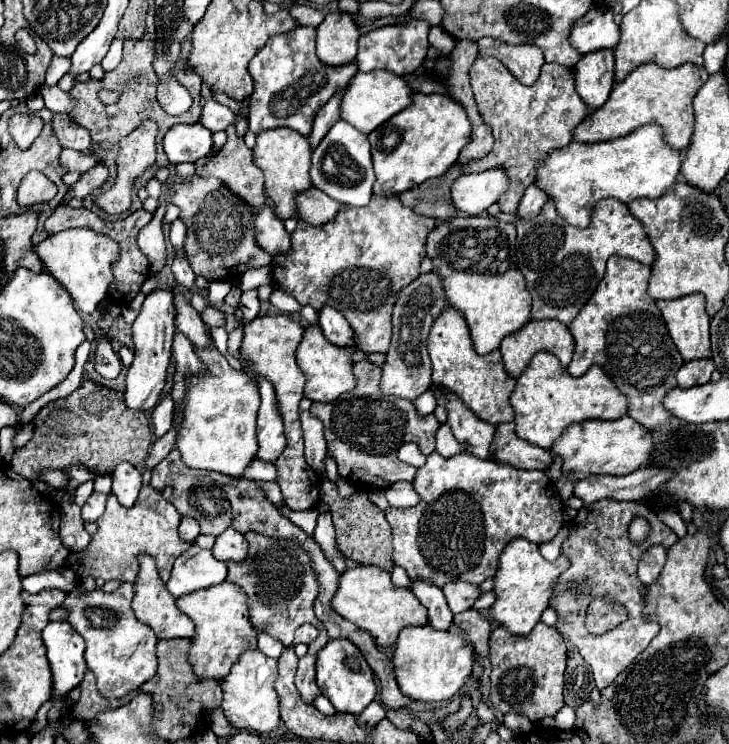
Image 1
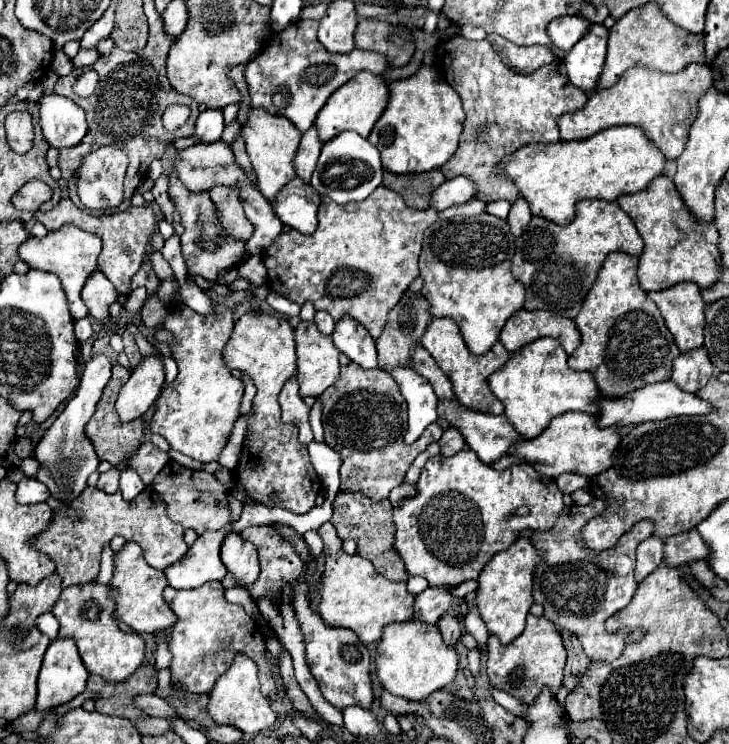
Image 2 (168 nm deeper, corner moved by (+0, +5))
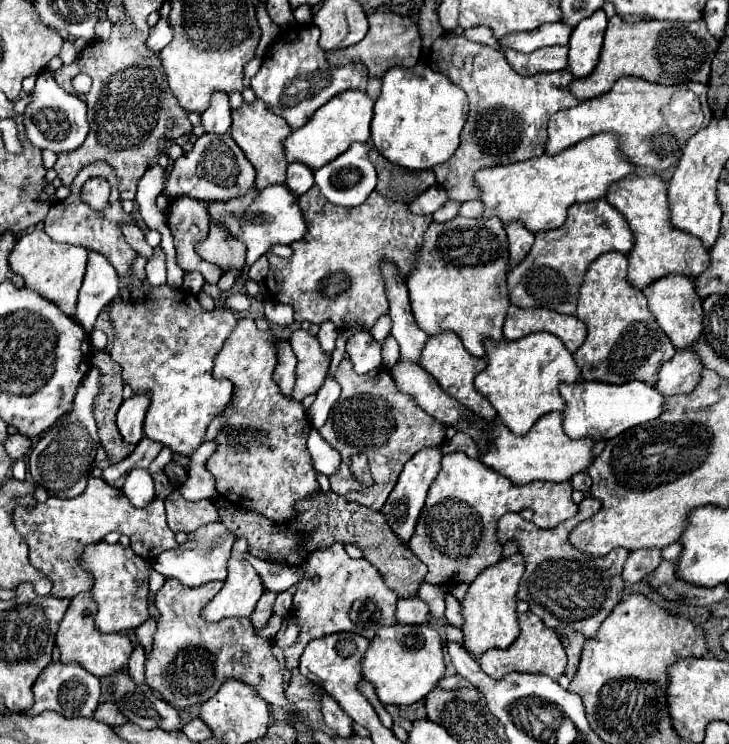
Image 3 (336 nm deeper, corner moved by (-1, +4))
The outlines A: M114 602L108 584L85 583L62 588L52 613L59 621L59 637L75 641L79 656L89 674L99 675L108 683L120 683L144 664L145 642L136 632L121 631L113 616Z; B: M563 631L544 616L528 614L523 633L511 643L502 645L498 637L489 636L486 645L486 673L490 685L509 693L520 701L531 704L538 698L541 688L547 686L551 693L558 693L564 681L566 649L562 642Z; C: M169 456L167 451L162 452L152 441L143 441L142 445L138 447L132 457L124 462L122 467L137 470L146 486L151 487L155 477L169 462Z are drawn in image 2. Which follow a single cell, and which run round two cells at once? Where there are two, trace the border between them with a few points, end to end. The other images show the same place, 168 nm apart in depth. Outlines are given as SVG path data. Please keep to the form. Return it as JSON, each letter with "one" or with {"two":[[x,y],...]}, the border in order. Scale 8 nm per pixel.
{"A":"one","B":"one","C":"one"}

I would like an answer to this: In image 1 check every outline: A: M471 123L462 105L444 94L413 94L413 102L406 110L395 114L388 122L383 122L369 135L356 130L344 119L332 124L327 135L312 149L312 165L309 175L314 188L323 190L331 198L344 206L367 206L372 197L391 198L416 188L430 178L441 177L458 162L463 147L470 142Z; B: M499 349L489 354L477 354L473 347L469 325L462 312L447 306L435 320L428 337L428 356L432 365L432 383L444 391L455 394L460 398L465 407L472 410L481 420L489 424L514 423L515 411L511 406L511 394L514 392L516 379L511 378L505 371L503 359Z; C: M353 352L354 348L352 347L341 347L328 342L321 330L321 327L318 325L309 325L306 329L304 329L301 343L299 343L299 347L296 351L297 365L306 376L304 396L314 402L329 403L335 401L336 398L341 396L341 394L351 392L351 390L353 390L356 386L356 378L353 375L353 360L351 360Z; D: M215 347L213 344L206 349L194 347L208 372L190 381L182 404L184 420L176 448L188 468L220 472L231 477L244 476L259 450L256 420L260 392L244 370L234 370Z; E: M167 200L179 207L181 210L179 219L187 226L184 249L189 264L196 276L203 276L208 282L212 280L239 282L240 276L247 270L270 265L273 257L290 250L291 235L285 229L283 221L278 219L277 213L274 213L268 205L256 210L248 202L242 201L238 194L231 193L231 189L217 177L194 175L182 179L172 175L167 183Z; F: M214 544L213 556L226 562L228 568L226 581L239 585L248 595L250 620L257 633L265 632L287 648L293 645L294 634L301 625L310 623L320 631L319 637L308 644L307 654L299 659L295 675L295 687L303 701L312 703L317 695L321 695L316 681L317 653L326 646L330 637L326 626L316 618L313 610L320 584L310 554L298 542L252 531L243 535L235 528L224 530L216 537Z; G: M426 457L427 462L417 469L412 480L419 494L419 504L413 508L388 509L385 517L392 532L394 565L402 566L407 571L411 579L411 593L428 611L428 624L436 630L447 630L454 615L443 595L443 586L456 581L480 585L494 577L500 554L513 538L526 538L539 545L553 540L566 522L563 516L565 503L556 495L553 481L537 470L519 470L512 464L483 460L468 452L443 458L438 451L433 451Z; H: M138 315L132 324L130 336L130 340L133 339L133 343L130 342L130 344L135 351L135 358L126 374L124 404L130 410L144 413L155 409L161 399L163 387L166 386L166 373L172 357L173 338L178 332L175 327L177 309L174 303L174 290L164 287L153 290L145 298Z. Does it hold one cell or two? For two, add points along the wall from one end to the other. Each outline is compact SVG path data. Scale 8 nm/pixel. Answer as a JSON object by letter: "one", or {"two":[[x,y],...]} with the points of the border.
{"A":{"two":[[368,135],[374,174],[374,182],[371,188],[372,196]]},"B":"one","C":"one","D":"one","E":{"two":[[257,210],[254,220],[254,239],[274,256]]},"F":{"two":[[244,535],[247,542],[247,553],[244,558],[241,561],[225,561]]},"G":{"two":[[411,580],[421,577],[434,583],[441,589]]},"H":"one"}

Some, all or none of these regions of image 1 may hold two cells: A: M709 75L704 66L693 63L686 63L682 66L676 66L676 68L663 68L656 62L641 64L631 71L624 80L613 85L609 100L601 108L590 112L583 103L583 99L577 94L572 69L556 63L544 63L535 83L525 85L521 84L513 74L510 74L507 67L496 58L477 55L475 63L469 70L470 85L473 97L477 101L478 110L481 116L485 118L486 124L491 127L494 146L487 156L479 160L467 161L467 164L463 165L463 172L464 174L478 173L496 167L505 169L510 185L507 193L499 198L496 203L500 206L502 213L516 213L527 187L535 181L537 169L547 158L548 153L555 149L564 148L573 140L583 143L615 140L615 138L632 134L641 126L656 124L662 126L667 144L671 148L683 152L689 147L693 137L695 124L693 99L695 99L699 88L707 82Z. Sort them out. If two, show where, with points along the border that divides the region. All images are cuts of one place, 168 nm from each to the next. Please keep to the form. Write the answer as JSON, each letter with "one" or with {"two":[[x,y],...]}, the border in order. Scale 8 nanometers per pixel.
{"A":{"two":[[589,111],[572,130],[573,139]]}}

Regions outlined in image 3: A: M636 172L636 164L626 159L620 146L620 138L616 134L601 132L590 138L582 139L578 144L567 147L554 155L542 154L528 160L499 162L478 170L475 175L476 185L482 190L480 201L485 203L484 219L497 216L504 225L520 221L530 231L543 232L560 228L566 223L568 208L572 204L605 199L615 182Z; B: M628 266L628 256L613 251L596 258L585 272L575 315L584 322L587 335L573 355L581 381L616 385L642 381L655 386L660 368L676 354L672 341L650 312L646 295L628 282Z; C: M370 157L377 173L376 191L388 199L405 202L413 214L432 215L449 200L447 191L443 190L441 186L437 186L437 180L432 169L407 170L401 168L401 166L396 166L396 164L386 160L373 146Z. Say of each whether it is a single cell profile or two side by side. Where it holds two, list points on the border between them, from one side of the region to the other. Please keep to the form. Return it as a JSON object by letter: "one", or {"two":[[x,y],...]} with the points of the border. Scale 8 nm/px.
{"A":"one","B":"one","C":{"two":[[436,185],[428,187],[414,201],[408,204]]}}

